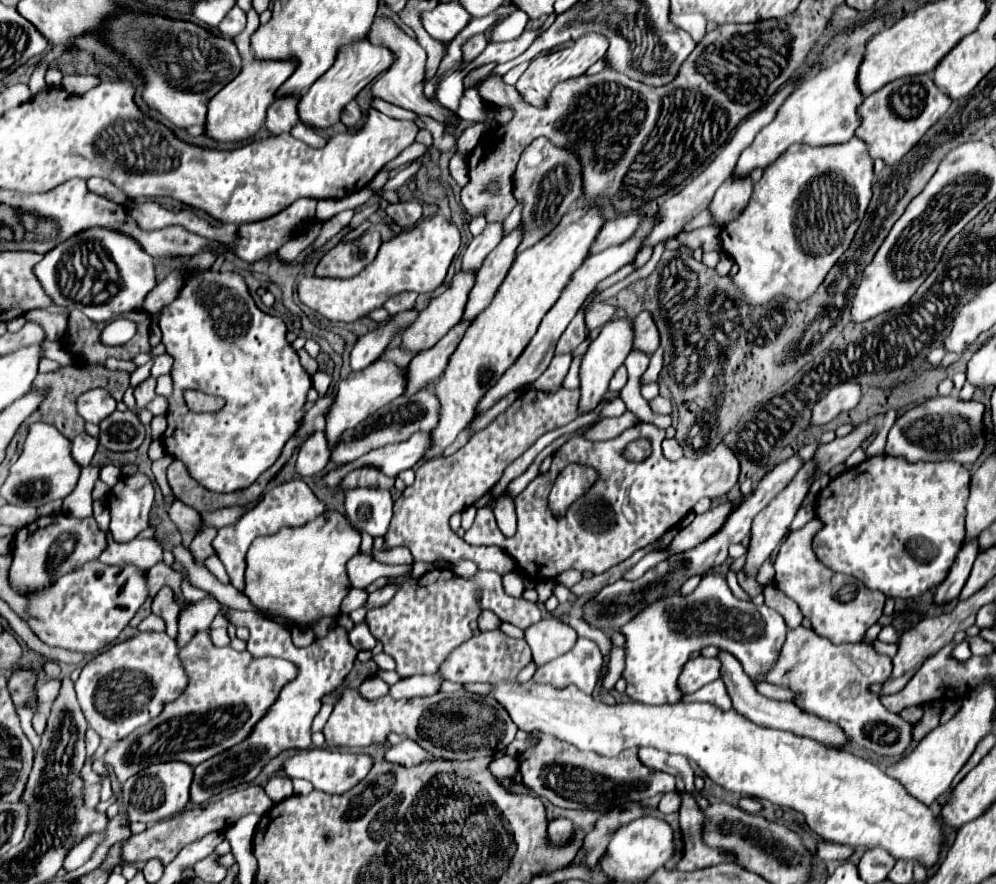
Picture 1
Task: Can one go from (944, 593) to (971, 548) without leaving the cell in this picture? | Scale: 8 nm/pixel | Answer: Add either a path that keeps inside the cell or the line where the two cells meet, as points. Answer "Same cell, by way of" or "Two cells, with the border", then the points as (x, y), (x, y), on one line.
Same cell, by way of (943, 590)

